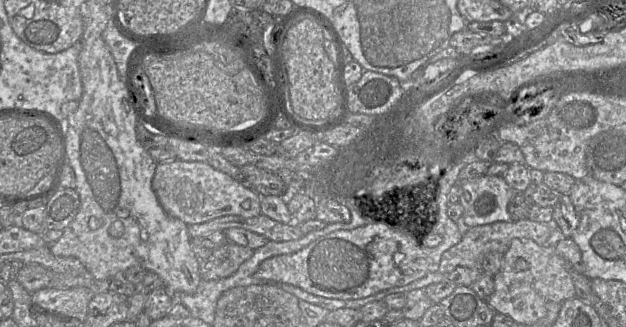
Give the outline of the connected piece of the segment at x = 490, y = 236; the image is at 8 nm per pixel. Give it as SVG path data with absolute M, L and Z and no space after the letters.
M528 218L510 222L494 222L467 229L461 241L445 251L438 267L438 272L448 275L457 267L481 268L484 256L490 252L505 254L513 239L528 238L538 245L546 245L551 228L546 223L532 221Z

